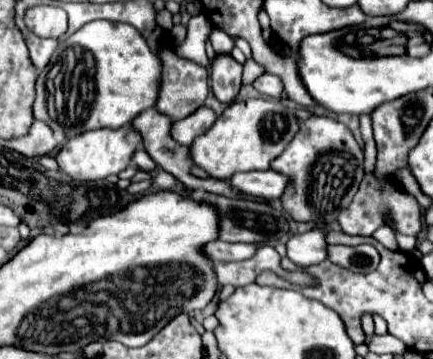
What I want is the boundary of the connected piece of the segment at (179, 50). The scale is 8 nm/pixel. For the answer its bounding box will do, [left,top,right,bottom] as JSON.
[173,16,211,68]

